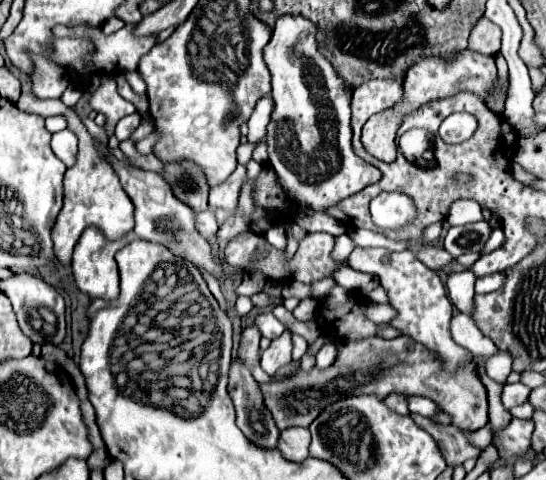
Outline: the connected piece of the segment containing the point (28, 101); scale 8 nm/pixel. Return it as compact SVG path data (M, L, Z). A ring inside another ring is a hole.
M22 94L20 100L16 102L16 106L20 106L22 110L26 110L30 114L38 114L44 118L56 116L56 110L58 110L66 118L68 130L72 130L78 136L78 160L64 174L64 182L62 182L64 184L64 192L62 192L64 204L56 216L56 224L52 228L56 260L62 262L64 266L70 264L72 250L88 226L96 226L108 240L120 240L122 236L132 232L134 230L134 204L128 198L128 194L124 192L124 188L120 186L120 180L114 174L114 170L110 168L108 160L104 160L104 156L100 156L100 152L96 150L94 140L88 134L86 126L80 122L78 114L74 110L70 110L68 106L64 106L62 100L40 100L34 94Z

